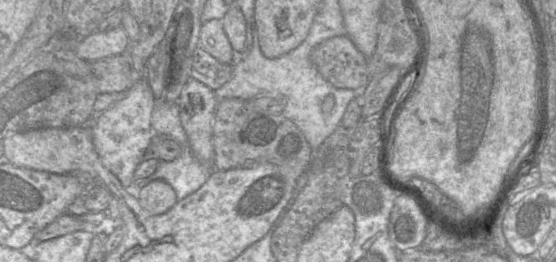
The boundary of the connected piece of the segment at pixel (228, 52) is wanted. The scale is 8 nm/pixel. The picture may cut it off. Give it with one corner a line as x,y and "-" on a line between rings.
211,19
203,22
200,30
199,48
222,63
233,63
234,50
221,20

